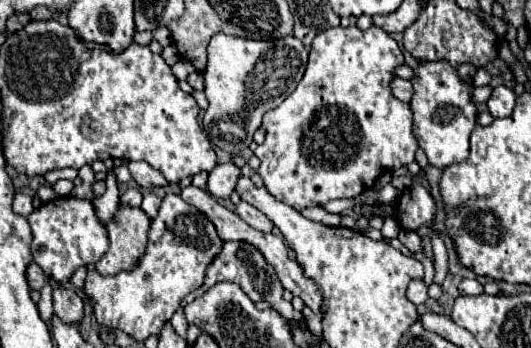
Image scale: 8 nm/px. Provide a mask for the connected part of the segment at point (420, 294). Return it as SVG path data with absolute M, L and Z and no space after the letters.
M413 279L407 287L407 299L415 305L421 305L427 301L427 285L423 283L423 279Z

